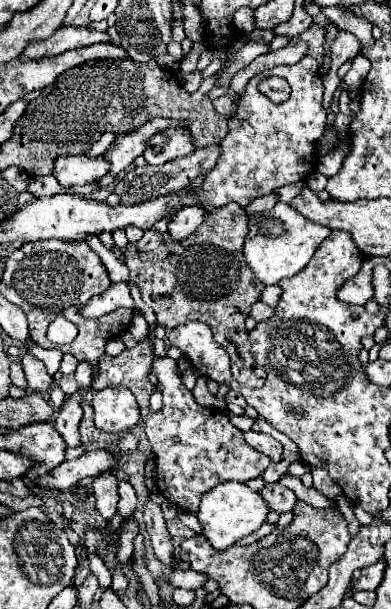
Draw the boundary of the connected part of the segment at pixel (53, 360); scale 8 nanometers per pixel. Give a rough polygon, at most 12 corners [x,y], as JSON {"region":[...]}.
{"region":[[30,338],[24,342],[26,352],[42,360],[50,374],[58,372],[62,352],[44,350]]}

